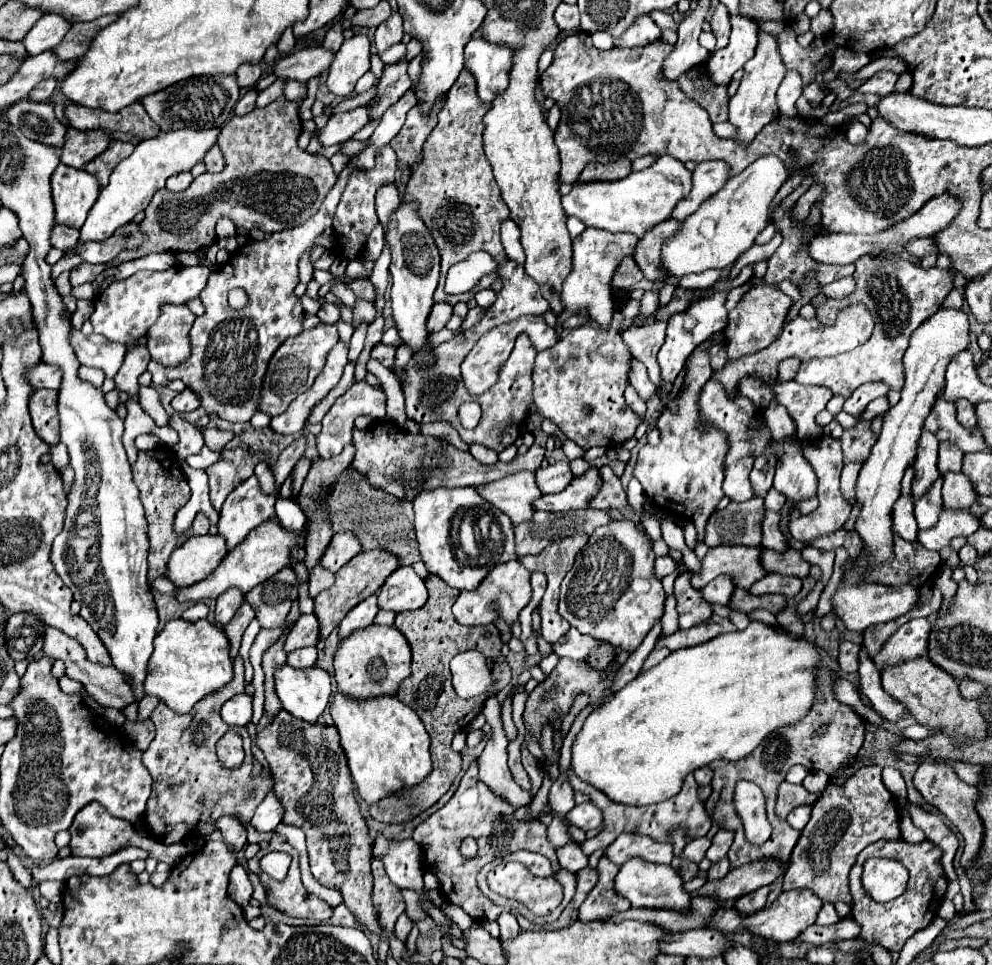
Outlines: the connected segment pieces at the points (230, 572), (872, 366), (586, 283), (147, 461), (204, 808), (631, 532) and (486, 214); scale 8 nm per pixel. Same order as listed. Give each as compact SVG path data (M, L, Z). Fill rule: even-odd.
M274 519L258 525L258 529L254 529L246 541L238 543L228 555L226 559L216 567L216 571L206 577L204 581L198 581L186 589L178 591L178 601L202 601L202 599L218 599L226 589L240 589L242 593L248 593L254 585L260 585L262 581L268 581L270 577L274 577L274 573L278 573L280 569L292 567L292 549L294 547L302 547L306 543L304 535L298 533L290 533L288 529L282 529L282 523Z
M866 255L856 261L854 279L856 279L856 291L842 301L828 299L824 307L816 309L818 321L824 325L834 325L836 315L844 307L862 303L866 305L866 309L876 321L872 337L864 345L856 347L856 353L842 353L828 359L804 361L798 369L796 381L802 385L824 385L832 389L834 395L840 395L840 397L850 397L856 387L864 383L874 383L874 381L884 381L890 389L900 389L902 357L906 353L908 335L926 317L930 317L938 309L938 305L946 299L946 295L952 291L952 277L946 269L940 269L940 267L922 269L894 255L878 255L878 257Z
M594 227L584 229L584 233L572 241L572 271L562 283L562 293L560 293L564 311L578 313L586 309L596 323L608 325L614 313L612 285L610 285L614 277L614 269L618 269L624 257L634 255L636 245L638 245L638 237L634 237L632 233L610 233Z
M156 447L150 451L138 451L138 459L132 465L136 487L140 489L140 501L144 505L144 515L148 521L148 537L150 537L150 555L148 555L148 577L154 581L158 577L166 577L166 561L170 559L170 553L182 545L192 535L206 535L210 529L210 521L204 513L196 515L194 525L184 535L172 533L172 521L176 511L188 503L190 499L190 487L188 481L178 465L178 457L170 447Z
M236 657L234 661L234 679L230 685L220 689L218 693L210 693L204 701L198 701L194 709L186 715L174 713L168 705L158 705L150 719L156 725L156 737L150 747L144 751L144 765L150 771L152 783L152 797L148 799L146 813L140 819L142 831L152 833L156 841L166 839L166 835L180 823L192 829L192 835L210 835L216 831L216 821L224 815L236 817L242 823L248 823L254 815L256 805L259 805L274 789L272 773L262 769L258 777L252 777L254 755L252 755L252 737L248 735L246 727L230 727L220 719L220 707L230 697L243 693L246 687L244 681L244 661ZM236 731L244 739L246 759L240 769L224 769L216 757L216 741L226 733Z
M616 521L614 525L598 527L576 555L574 567L562 579L558 613L580 633L618 645L624 651L634 651L656 619L664 615L664 591L662 583L654 577L654 559L650 537L634 521Z
M464 69L446 93L446 105L438 113L438 125L426 139L422 161L412 169L404 191L404 201L418 203L418 215L422 215L422 221L426 221L426 227L430 229L442 257L440 283L434 293L434 301L446 301L450 305L474 299L480 289L488 289L494 281L500 279L498 271L494 271L482 277L472 291L462 295L448 295L444 291L444 279L454 263L466 259L474 251L490 253L498 265L508 259L500 243L500 225L502 221L510 219L510 209L502 201L500 189L494 181L492 165L486 161L482 149L482 117L488 109L490 103L482 103L478 99L476 81Z

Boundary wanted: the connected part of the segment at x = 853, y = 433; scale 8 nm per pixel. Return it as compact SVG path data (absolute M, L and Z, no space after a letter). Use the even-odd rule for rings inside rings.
M876 415L872 419L872 425L868 421L858 423L852 429L844 429L844 461L860 461L864 463L864 459L870 455L870 449L874 445L874 435L878 435L882 427L882 415Z

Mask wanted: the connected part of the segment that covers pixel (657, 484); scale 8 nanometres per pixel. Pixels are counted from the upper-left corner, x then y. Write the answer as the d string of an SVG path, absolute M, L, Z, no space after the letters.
M708 343L700 345L688 359L688 371L686 371L686 389L680 397L680 409L678 413L662 411L658 417L656 427L662 433L662 439L656 447L644 445L638 453L638 463L634 469L634 477L642 483L644 493L650 501L656 501L660 509L674 511L682 515L684 519L690 519L698 531L698 543L704 539L704 525L710 517L710 513L716 509L720 499L724 497L722 481L724 481L724 455L726 455L726 437L722 431L708 429L706 433L696 431L698 423L698 393L702 385L710 379L712 367L706 353Z

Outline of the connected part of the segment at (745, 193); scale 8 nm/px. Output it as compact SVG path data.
M770 153L768 157L758 157L742 173L728 179L728 183L710 199L706 199L696 213L684 219L682 229L666 241L662 249L664 269L674 277L684 277L688 273L700 273L706 269L724 269L738 261L746 253L756 235L768 225L770 205L790 177L784 161Z

